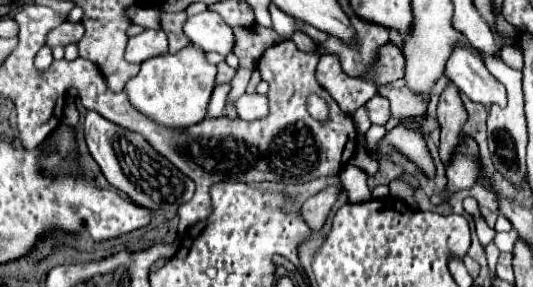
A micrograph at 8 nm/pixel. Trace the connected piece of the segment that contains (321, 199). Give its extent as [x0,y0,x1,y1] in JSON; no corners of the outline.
[300,187,340,229]

